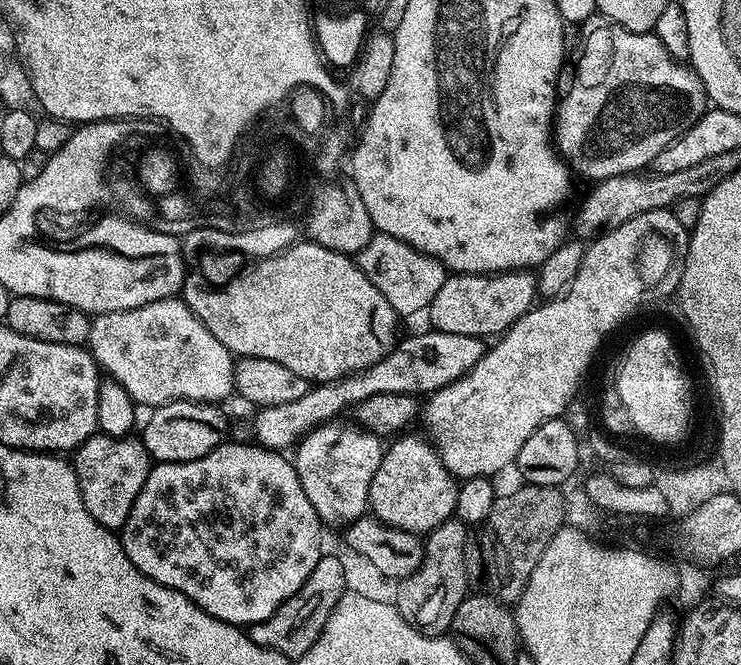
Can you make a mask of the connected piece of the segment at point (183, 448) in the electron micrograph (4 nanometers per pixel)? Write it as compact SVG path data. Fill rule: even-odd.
M175 400L151 409L148 421L144 424L142 443L153 461L177 464L183 460L197 460L210 454L220 444L225 443L224 431L228 420L215 404L201 404L194 400Z

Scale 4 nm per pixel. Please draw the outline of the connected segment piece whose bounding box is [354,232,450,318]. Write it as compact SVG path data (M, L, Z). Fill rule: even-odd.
M376 232L370 242L355 253L356 265L382 290L382 298L390 302L397 317L416 316L423 313L434 302L434 294L442 290L442 286L449 278L449 272L443 267L436 266L431 257L419 252L414 246L402 242L393 236L387 236L384 232ZM436 267L436 268L433 268Z

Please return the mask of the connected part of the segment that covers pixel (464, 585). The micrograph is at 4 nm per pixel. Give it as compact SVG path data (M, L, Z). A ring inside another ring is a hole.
M455 518L439 524L423 537L424 557L418 570L399 581L397 588L400 589L394 597L396 608L409 626L417 628L425 636L443 637L452 627L459 604L469 595L468 564L464 561L468 532L469 525Z

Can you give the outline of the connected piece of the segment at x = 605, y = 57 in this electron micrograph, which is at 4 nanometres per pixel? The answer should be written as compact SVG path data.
M600 22L584 36L572 89L559 97L554 113L554 148L577 177L599 182L611 176L639 173L655 165L658 154L703 116L706 97L691 67L673 59L652 32L627 32L611 22Z

